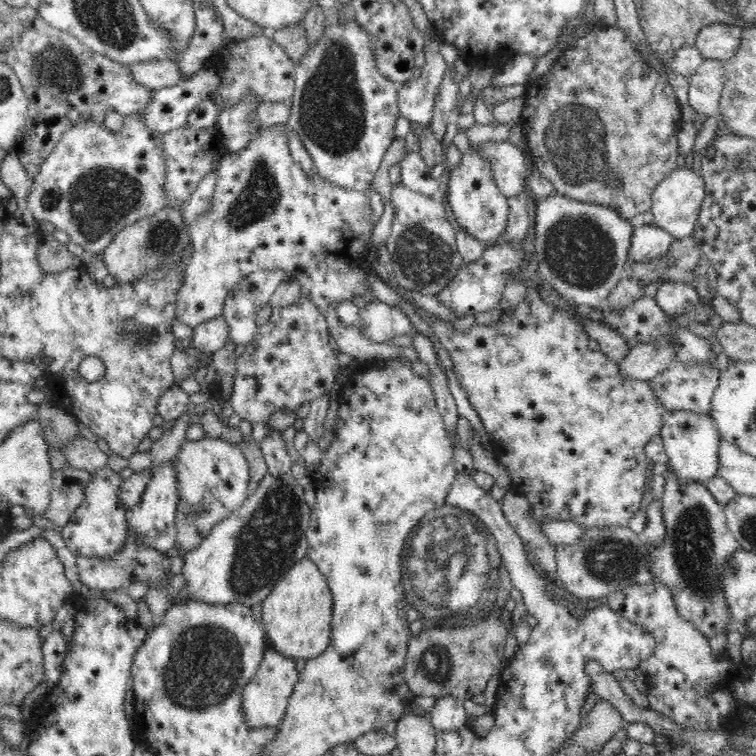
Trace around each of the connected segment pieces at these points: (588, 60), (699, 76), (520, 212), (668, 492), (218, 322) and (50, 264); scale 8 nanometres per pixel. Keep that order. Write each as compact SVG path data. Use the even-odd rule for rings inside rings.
M608 27L602 29L589 28L581 32L580 37L575 40L558 56L558 60L549 72L544 76L538 77L536 80L526 86L525 107L521 112L519 124L523 129L528 145L529 154L533 159L533 164L538 168L543 178L548 178L553 184L553 188L560 194L568 198L574 198L580 202L595 202L602 206L610 206L622 218L634 218L638 214L642 214L647 210L651 210L652 193L659 182L662 182L668 174L678 168L676 158L679 154L678 134L684 121L680 114L680 104L672 85L664 75L656 73L644 58L640 57L640 53L633 47L632 41L624 31L617 27Z
M705 59L693 76L689 77L689 104L698 114L707 117L718 116L719 104L725 87L725 67L717 59Z
M524 180L524 189L519 196L508 198L508 224L504 234L498 238L496 245L502 243L514 243L514 245L522 245L526 233L528 232L528 211L532 206L532 196L528 194L528 185Z
M654 436L652 437L648 442L647 445L644 447L645 455L652 460L652 462L663 462L668 466L667 472L664 474L666 479L666 485L664 488L664 495L661 498L662 502L662 515L664 515L664 524L666 527L666 530L668 531L668 534L664 536L664 542L660 544L660 548L652 547L652 550L650 550L650 554L648 554L649 558L649 566L651 566L651 571L653 574L653 578L655 578L656 584L663 584L664 586L667 586L667 589L670 590L672 593L674 602L676 603L676 607L678 608L678 613L684 620L692 622L692 625L694 625L706 638L714 638L714 636L720 636L720 634L724 634L724 630L726 630L726 625L728 624L728 621L730 620L729 615L729 605L726 602L726 595L724 595L724 585L720 584L722 582L722 568L726 566L726 562L732 558L732 556L737 552L741 550L740 544L734 539L734 536L732 535L731 528L727 522L728 518L725 514L726 508L725 506L720 505L718 502L716 502L716 499L714 499L714 496L710 494L708 489L706 489L706 484L704 483L680 483L678 479L676 479L676 476L674 476L674 473L672 473L672 469L669 468L669 464L667 464L668 455L665 451L665 446L663 443L663 440L660 436Z
M223 316L210 318L193 328L191 342L200 352L214 353L229 340L229 326Z
M52 234L43 235L37 251L44 273L60 273L62 269L78 269L84 265L84 258L72 254L67 245L58 242Z

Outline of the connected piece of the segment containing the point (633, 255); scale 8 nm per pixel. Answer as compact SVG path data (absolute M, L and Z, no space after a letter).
M647 224L633 228L629 261L642 262L660 258L668 252L676 240L669 232L656 224Z

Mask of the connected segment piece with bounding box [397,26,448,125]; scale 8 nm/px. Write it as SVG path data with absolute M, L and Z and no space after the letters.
M433 26L430 27L430 31L433 31L432 38L428 40L428 42L425 42L425 47L423 48L423 52L426 53L426 64L424 64L424 67L421 69L421 75L418 77L410 78L406 83L404 83L399 89L398 89L398 106L400 111L400 116L403 116L404 118L407 118L412 124L420 124L420 125L428 125L430 124L432 117L433 117L433 110L435 107L436 97L437 97L437 90L439 89L439 86L442 83L442 80L444 80L444 74L446 74L446 70L448 68L446 62L444 61L444 58L440 55L440 45L442 41L437 37L434 36L434 29Z

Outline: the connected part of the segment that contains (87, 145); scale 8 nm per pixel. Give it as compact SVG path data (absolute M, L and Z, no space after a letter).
M140 112L124 116L124 126L120 132L108 130L104 123L97 126L94 117L80 121L56 144L40 165L35 182L28 192L28 210L36 220L54 224L57 230L63 230L71 236L71 242L79 244L86 253L102 252L112 239L124 228L136 221L160 212L167 207L165 186L165 166L163 141L160 132L152 132L142 121Z

